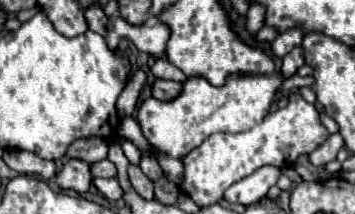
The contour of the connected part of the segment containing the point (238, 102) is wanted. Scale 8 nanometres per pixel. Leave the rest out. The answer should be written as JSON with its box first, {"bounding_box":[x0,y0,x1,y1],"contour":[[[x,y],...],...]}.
{"bounding_box":[136,72,286,160],"contour":[[[274,72],[274,74],[232,74],[226,80],[224,86],[212,86],[208,80],[204,80],[204,76],[188,76],[188,80],[182,82],[182,92],[176,98],[172,98],[168,102],[156,100],[156,98],[146,98],[140,104],[138,116],[136,116],[144,138],[152,146],[152,150],[146,152],[146,154],[152,156],[152,158],[158,158],[158,154],[166,154],[170,158],[184,160],[184,156],[188,152],[198,148],[214,132],[242,132],[242,130],[250,130],[252,126],[260,124],[260,120],[264,120],[264,116],[270,112],[274,96],[282,88],[284,80],[286,78],[280,72]]]}

